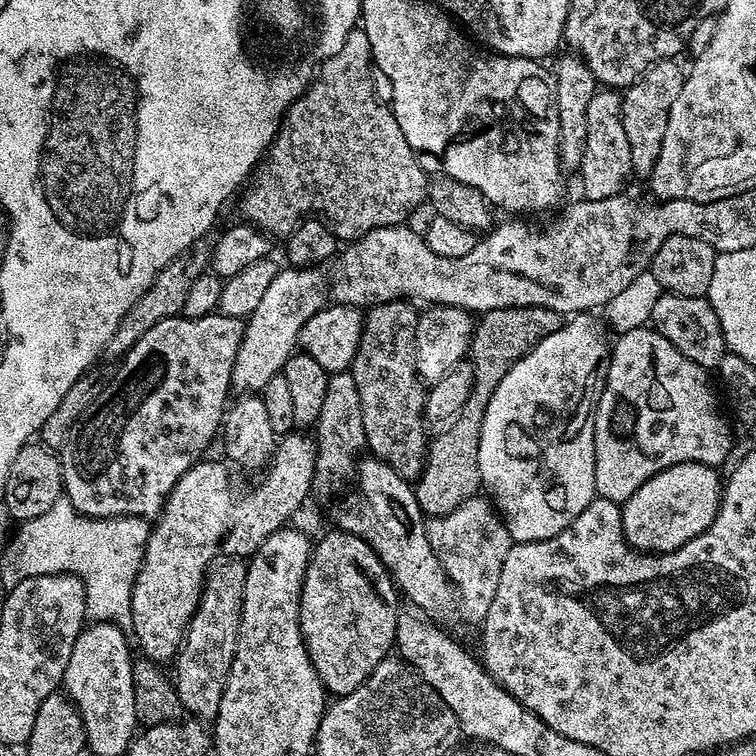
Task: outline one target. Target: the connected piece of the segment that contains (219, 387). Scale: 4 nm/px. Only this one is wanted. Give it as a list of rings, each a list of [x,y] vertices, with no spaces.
[[[181,314],[158,322],[158,326],[150,326],[150,330],[146,330],[146,334],[142,334],[142,338],[138,338],[138,342],[134,342],[132,349],[119,361],[120,369],[116,373],[114,371],[111,373],[108,388],[100,403],[80,421],[74,433],[76,448],[68,446],[59,453],[60,468],[64,472],[63,495],[74,506],[76,512],[80,512],[83,516],[93,516],[103,520],[110,520],[117,516],[138,516],[141,520],[155,521],[156,517],[163,512],[164,503],[167,502],[168,495],[174,490],[178,480],[182,478],[182,474],[186,474],[186,470],[193,468],[207,453],[204,451],[211,446],[215,436],[217,439],[218,433],[221,431],[226,405],[229,403],[228,396],[230,397],[232,387],[234,358],[238,358],[238,348],[242,346],[244,326],[245,321],[239,316],[213,314],[191,320],[189,316]]]

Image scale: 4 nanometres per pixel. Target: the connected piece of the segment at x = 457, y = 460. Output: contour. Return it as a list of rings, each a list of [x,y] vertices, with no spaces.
[[[503,308],[502,310],[490,310],[483,313],[475,321],[472,330],[472,347],[470,349],[470,363],[474,370],[474,386],[466,406],[462,406],[462,414],[458,414],[458,422],[450,426],[450,430],[437,432],[431,437],[428,446],[428,456],[424,460],[422,474],[414,482],[416,501],[425,517],[445,516],[450,510],[458,510],[462,502],[466,502],[471,496],[481,491],[480,471],[478,470],[478,442],[482,438],[482,422],[486,414],[486,406],[490,406],[490,398],[502,382],[502,378],[514,365],[531,350],[539,340],[554,334],[566,322],[565,317],[559,312],[549,308]]]

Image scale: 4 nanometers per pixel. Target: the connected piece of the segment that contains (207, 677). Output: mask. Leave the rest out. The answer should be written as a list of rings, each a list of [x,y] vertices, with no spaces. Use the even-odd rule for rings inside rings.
[[[228,558],[223,562],[225,564],[217,563],[209,571],[204,581],[204,589],[200,595],[198,606],[190,618],[188,629],[184,631],[184,641],[180,643],[180,651],[174,657],[174,665],[176,664],[174,685],[183,711],[189,717],[201,722],[215,721],[218,706],[222,706],[226,678],[230,674],[230,666],[234,662],[236,653],[236,635],[240,632],[240,623],[242,622],[242,598],[246,594],[247,563],[240,558]]]

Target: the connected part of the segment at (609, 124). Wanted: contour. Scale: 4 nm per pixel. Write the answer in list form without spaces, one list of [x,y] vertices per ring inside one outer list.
[[[597,90],[587,107],[586,150],[578,171],[583,195],[589,200],[601,200],[621,195],[628,184],[628,176],[633,175],[630,162],[630,142],[622,127],[622,96],[616,90]]]

